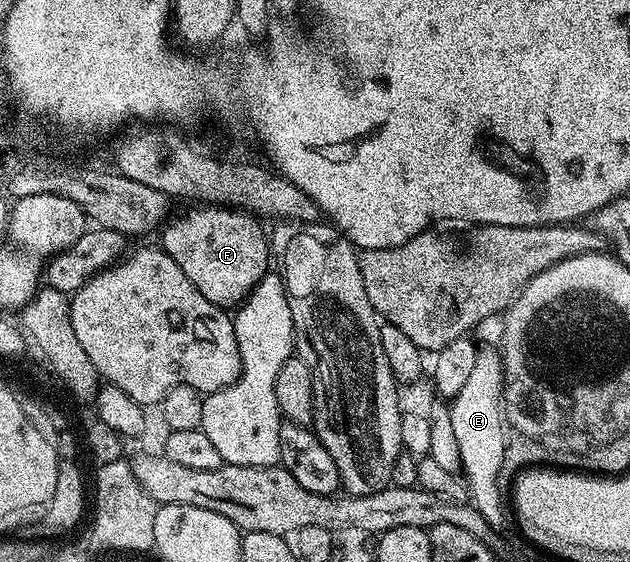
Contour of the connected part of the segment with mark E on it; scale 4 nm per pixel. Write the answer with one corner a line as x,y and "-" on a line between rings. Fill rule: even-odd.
498,348
479,349
477,359
473,363
473,371
469,379
465,379
465,387
450,402
451,418
453,419
453,432
457,435
457,447
461,451
461,473
469,486
469,497
477,511
485,515
492,529
502,530
503,501
505,505
504,490
499,488
501,463
505,455
507,437
505,436
505,418
503,416
503,359

